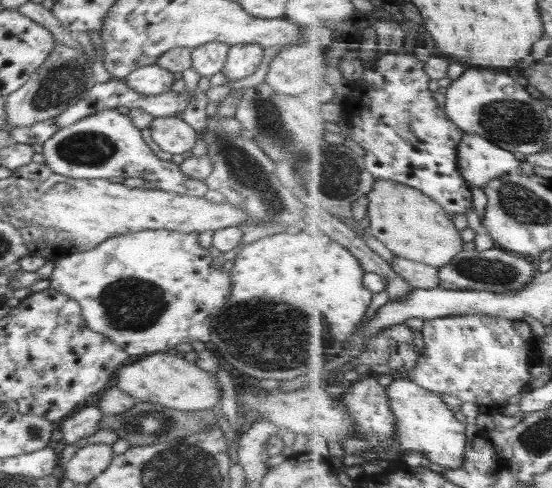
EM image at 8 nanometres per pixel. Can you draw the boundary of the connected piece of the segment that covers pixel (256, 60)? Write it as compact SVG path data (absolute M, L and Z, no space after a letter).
M255 44L231 46L222 73L231 82L252 75L264 59L264 48Z

